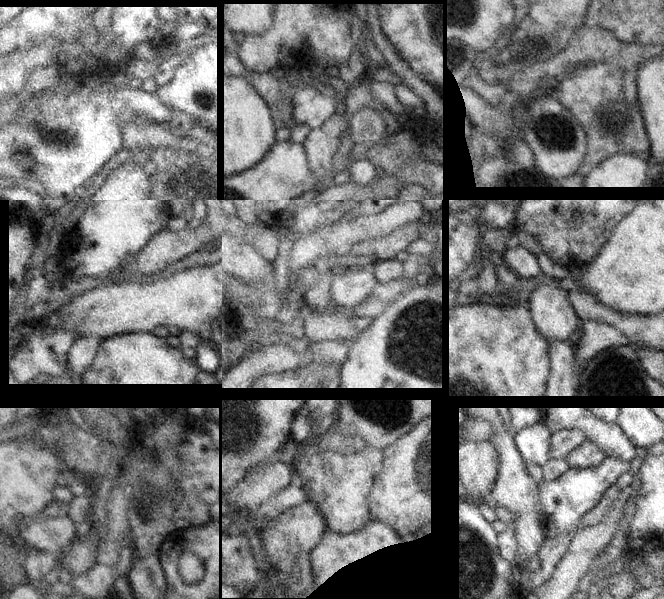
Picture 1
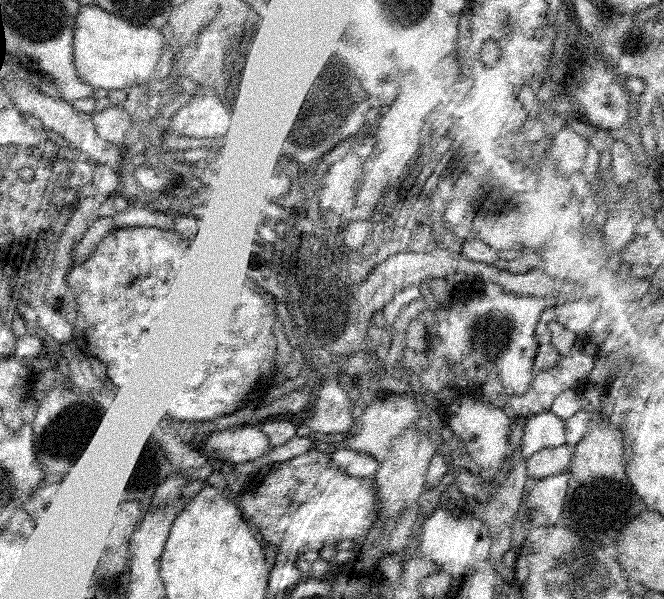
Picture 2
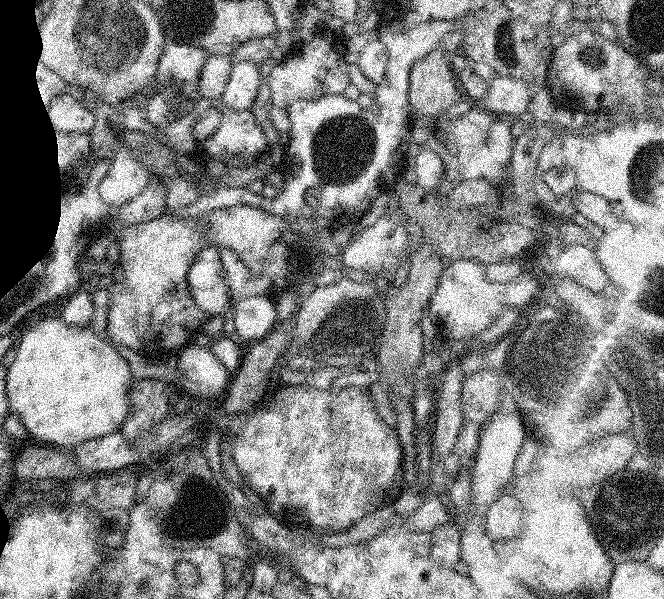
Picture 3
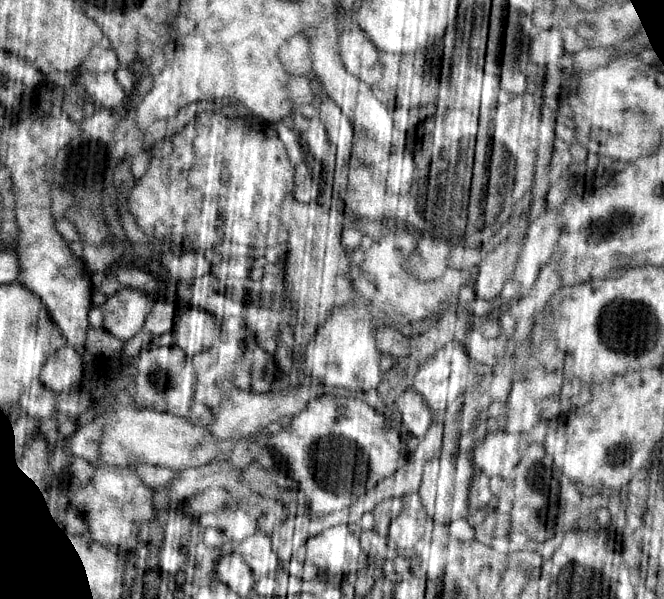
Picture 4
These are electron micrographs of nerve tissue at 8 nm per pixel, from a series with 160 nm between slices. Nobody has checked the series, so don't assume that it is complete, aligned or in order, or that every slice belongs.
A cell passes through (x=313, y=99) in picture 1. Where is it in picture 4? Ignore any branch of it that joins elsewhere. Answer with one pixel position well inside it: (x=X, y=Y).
(x=360, y=57)

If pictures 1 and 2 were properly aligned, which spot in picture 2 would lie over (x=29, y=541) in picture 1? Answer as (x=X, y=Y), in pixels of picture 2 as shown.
(x=321, y=164)

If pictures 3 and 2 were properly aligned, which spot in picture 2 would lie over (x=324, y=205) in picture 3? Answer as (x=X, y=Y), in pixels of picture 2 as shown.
(x=441, y=353)

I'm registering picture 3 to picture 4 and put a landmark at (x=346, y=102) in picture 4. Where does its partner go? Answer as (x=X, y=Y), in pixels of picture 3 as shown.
(x=475, y=484)

